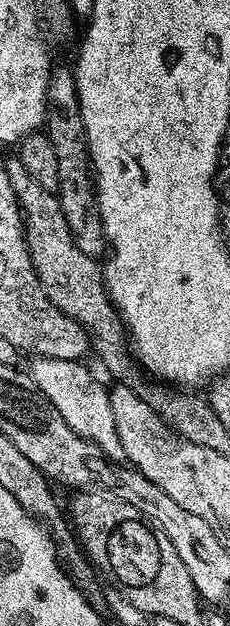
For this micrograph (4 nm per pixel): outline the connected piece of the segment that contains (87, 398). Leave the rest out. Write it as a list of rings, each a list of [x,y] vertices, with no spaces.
[[[43,359],[32,360],[33,384],[49,399],[55,409],[59,409],[59,417],[71,425],[71,429],[80,439],[89,439],[96,445],[105,458],[110,461],[125,459],[123,445],[119,435],[115,433],[115,417],[111,414],[111,403],[108,390],[93,380],[93,375],[84,366],[84,362],[76,359]]]

